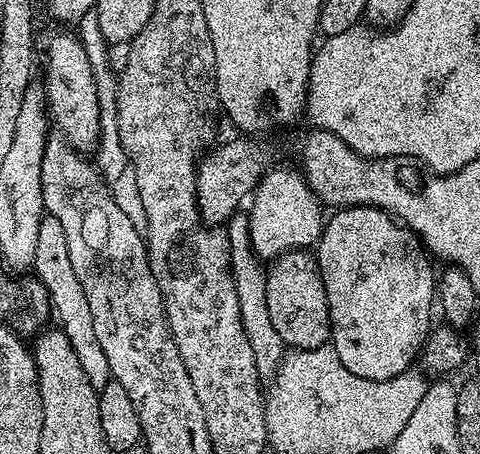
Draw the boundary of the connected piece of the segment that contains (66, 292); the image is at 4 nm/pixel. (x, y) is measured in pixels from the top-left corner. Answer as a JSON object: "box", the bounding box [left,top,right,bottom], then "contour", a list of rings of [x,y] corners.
{"box":[31,216,108,372],"contour":[[[48,216],[41,219],[31,270],[47,288],[52,313],[61,321],[58,322],[60,329],[65,331],[67,340],[71,340],[71,348],[75,348],[79,364],[87,368],[98,366],[102,372],[108,371],[107,355],[99,345],[95,336],[95,323],[91,321],[91,304],[87,304],[87,296],[83,296],[83,284],[79,284],[79,276],[75,276],[75,268],[71,268],[71,260],[67,256],[67,240],[63,236],[63,228],[59,228],[59,220]]]}

